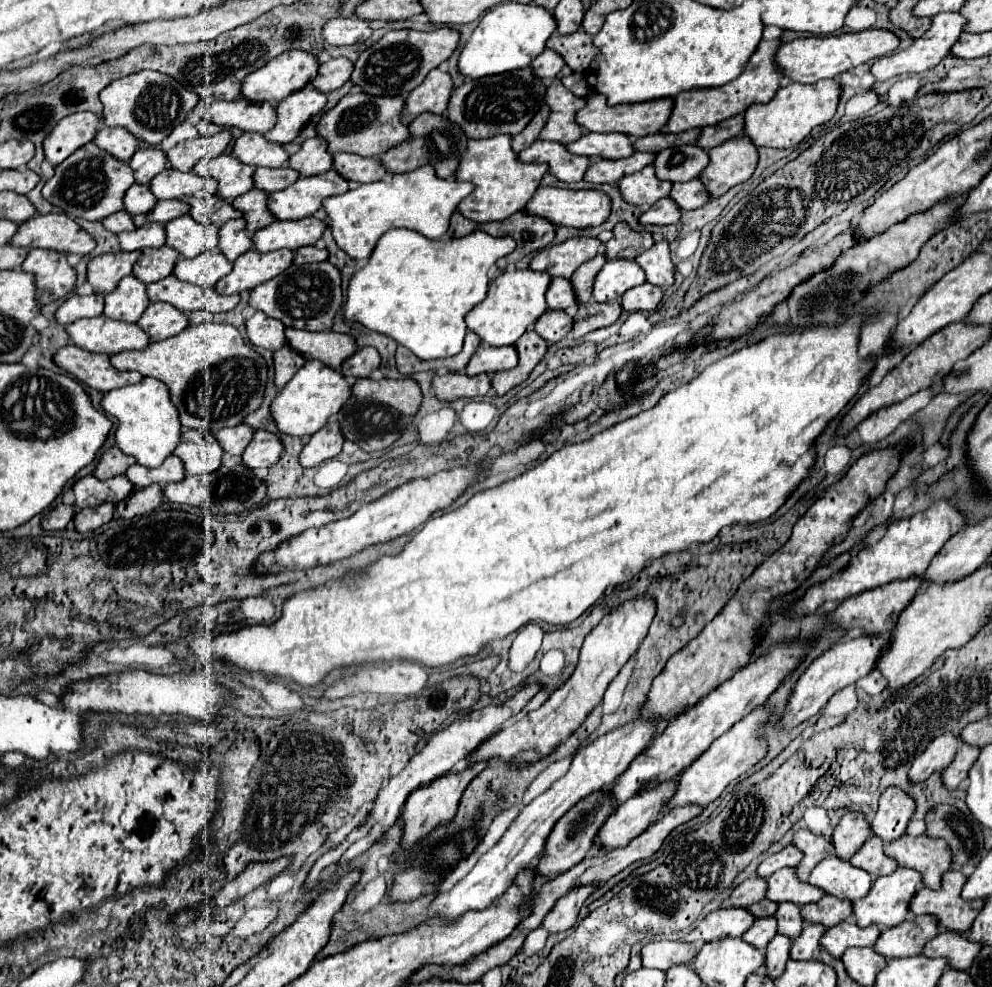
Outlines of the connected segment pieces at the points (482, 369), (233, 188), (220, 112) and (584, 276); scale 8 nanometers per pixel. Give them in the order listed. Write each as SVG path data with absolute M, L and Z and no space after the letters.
M480 345L476 349L476 353L472 355L470 363L466 365L466 375L474 377L480 373L496 373L496 371L508 371L512 367L516 367L516 349L508 347L508 349L484 349L484 345Z
M232 155L214 157L208 163L208 175L218 181L216 195L224 201L232 201L238 195L252 189L252 173L248 165L240 165L240 161L232 161Z
M214 101L212 105L222 105L222 109L212 109L210 121L226 127L226 129L240 129L240 131L254 131L254 133L266 133L276 121L274 105L248 105L248 101Z
M596 255L592 261L586 261L584 265L580 265L580 269L576 269L576 273L570 277L574 295L576 295L576 305L584 305L590 301L592 281L604 263L606 263L604 255Z

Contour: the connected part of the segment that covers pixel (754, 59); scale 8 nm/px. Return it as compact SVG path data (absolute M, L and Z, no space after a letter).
M762 39L758 51L750 57L740 77L736 77L728 85L722 85L720 89L694 89L692 93L680 93L680 97L674 97L672 113L668 117L668 123L660 129L660 133L682 133L688 129L718 125L724 119L744 113L744 109L748 109L754 103L768 103L774 97L776 89L780 87L780 81L784 79L782 73L774 67L774 55L778 45L780 45L780 39L774 39L774 41Z

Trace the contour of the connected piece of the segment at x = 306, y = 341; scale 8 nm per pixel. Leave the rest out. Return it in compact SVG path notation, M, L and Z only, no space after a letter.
M298 329L284 331L288 345L300 353L304 359L318 359L332 369L340 369L342 361L356 353L356 341L350 335L324 331L324 333L308 333Z

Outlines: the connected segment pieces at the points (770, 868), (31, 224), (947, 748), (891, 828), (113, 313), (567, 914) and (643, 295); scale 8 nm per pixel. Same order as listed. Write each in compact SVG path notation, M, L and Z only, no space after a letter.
M792 845L784 847L782 851L766 857L760 867L756 869L756 875L762 879L768 879L774 871L782 869L782 867L796 867L800 863L800 853L796 853L796 849L792 849Z
M34 215L32 219L18 225L16 235L10 239L12 247L40 247L60 253L88 255L96 241L82 231L68 215Z
M944 733L944 737L936 737L936 741L932 741L928 749L912 763L908 771L910 783L922 783L932 773L936 771L940 773L952 761L958 747L960 747L960 741L956 741L956 735L952 733Z
M888 787L880 795L880 807L870 821L872 835L882 841L894 841L904 835L906 825L914 813L914 801L900 789Z
M128 275L118 283L116 291L106 295L104 303L104 317L136 323L150 301L146 297L146 285L142 281L136 281L136 277Z
M582 885L576 889L570 889L564 897L560 897L556 901L556 905L552 907L552 911L546 915L542 927L548 933L558 933L558 931L568 931L578 917L578 911L582 907L582 903L588 899L588 895L592 895L598 889L598 885Z
M642 283L638 287L628 289L622 295L620 305L628 313L634 313L634 311L654 311L660 301L662 301L662 289L656 289L656 285L650 285L650 283Z

